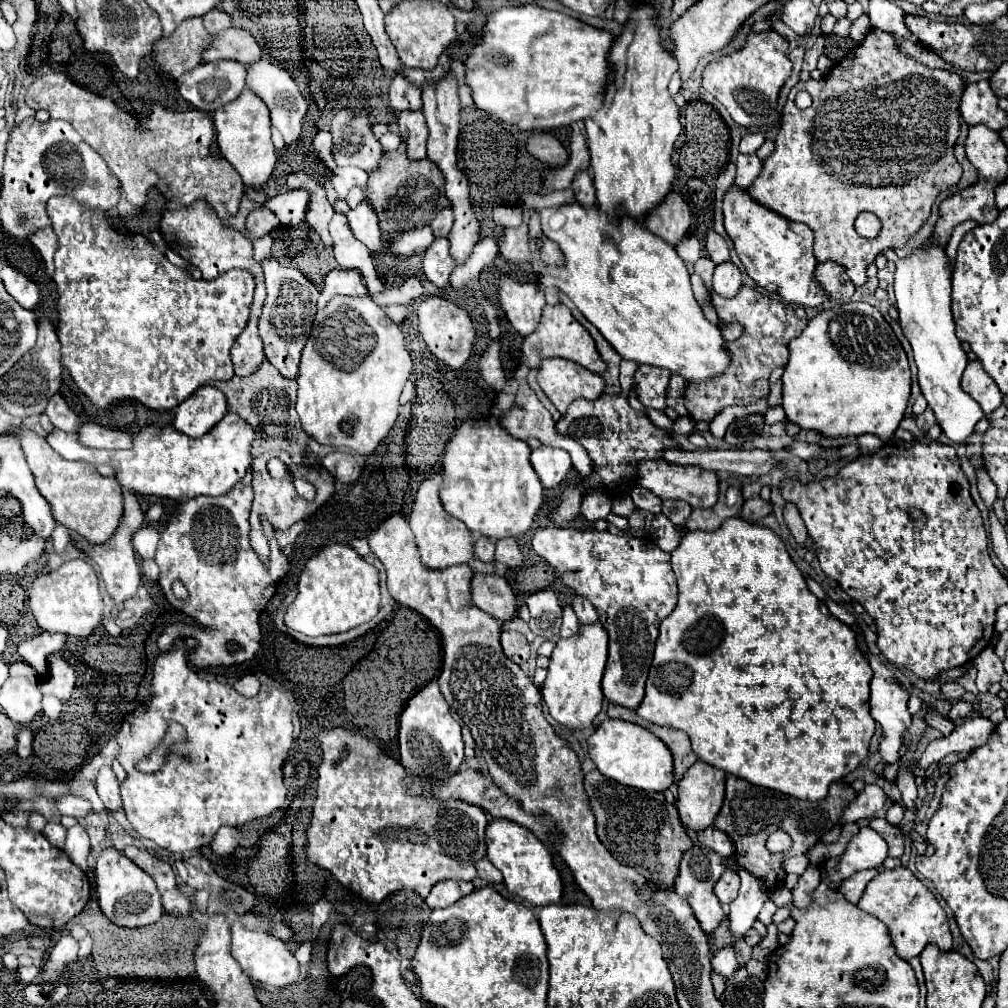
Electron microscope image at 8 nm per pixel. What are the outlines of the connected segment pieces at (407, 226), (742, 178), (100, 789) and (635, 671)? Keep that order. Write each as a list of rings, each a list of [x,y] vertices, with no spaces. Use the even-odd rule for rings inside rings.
[[[401,146],[395,152],[385,152],[379,168],[369,174],[369,198],[377,210],[381,228],[387,232],[413,230],[427,226],[441,208],[451,206],[445,196],[445,180],[439,166],[435,166],[429,158],[409,160],[407,146]]]
[[[739,154],[737,178],[733,184],[737,184],[739,188],[749,188],[749,184],[759,176],[759,172],[761,172],[761,160],[757,156]]]
[[[103,766],[99,770],[99,776],[97,776],[97,794],[99,794],[99,798],[103,800],[103,804],[109,810],[121,808],[119,784],[117,784],[117,778],[115,778],[115,774],[113,774],[113,770],[109,766]]]
[[[541,528],[533,536],[533,550],[543,556],[561,576],[561,582],[575,590],[577,596],[589,600],[597,614],[599,622],[609,634],[609,658],[603,676],[603,696],[619,706],[637,708],[645,694],[645,680],[653,660],[655,640],[659,636],[659,624],[669,616],[677,604],[677,582],[671,570],[671,556],[663,552],[655,540],[637,538],[631,532],[609,534],[597,532],[595,528],[577,530],[577,528]]]

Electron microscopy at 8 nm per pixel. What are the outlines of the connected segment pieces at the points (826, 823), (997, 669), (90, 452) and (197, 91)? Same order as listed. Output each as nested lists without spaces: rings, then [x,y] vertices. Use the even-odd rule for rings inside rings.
[[[729,774],[727,776],[727,794],[725,794],[725,800],[723,800],[715,826],[725,830],[729,834],[729,838],[733,840],[735,860],[737,860],[739,868],[755,874],[761,880],[765,892],[771,894],[785,886],[787,872],[783,868],[783,860],[797,856],[797,854],[805,854],[809,848],[813,848],[823,838],[825,832],[829,832],[833,826],[839,826],[843,810],[847,808],[847,804],[853,798],[855,798],[855,790],[843,780],[833,782],[829,786],[827,798],[823,798],[819,802],[805,802],[805,800],[799,800],[799,798],[793,798],[793,796],[787,796],[781,792],[753,786],[747,780]],[[775,830],[785,830],[793,838],[793,846],[789,852],[785,852],[785,854],[767,852],[765,840]]]
[[[989,646],[987,650],[983,650],[977,660],[973,662],[973,666],[977,668],[977,677],[975,683],[979,692],[987,692],[989,686],[993,682],[999,682],[1003,676],[1003,662],[1001,658],[995,654],[993,646]]]
[[[233,412],[211,428],[201,438],[183,436],[175,426],[145,426],[133,440],[129,450],[99,450],[79,444],[75,432],[59,432],[53,428],[47,434],[49,446],[67,460],[83,460],[89,464],[109,464],[115,468],[115,478],[131,492],[145,496],[163,496],[173,500],[189,500],[199,494],[225,496],[235,484],[243,480],[251,468],[251,444],[257,432],[243,418]]]
[[[205,62],[179,78],[179,94],[197,110],[213,114],[245,88],[245,68],[237,62]]]

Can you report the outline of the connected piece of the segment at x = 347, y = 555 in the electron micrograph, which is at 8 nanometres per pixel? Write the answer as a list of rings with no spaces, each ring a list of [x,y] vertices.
[[[331,544],[307,562],[299,578],[299,594],[293,600],[293,604],[287,608],[285,624],[307,636],[337,634],[369,622],[377,614],[377,610],[379,610],[379,570],[367,560],[363,560],[349,544]]]

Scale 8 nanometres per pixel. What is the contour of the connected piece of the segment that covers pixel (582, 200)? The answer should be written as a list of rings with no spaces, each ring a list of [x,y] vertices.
[[[579,172],[571,188],[575,192],[575,200],[583,208],[591,208],[595,204],[595,188],[593,188],[593,180],[587,172]]]

